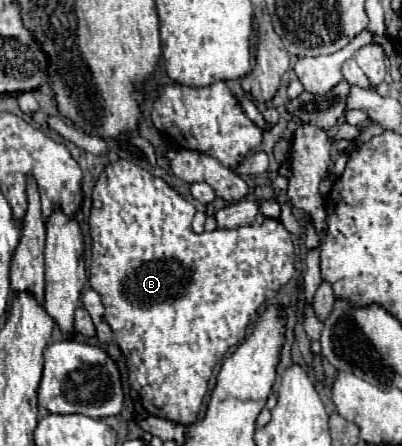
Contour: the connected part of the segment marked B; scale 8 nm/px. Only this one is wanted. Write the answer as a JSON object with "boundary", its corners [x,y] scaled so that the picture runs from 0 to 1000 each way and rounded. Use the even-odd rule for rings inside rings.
{"boundary":[[[289,359],[274,363],[249,399],[239,404],[239,417],[229,426],[229,475],[219,489],[224,502],[224,529],[229,529],[229,592],[224,592],[224,641],[239,650],[254,668],[259,682],[259,722],[279,735],[284,767],[299,776],[303,794],[313,798],[313,821],[318,821],[318,852],[323,865],[348,883],[353,910],[368,919],[373,933],[388,937],[413,937],[443,951],[483,951],[493,942],[502,897],[517,879],[517,852],[532,834],[532,821],[557,803],[557,794],[597,771],[612,753],[612,735],[622,726],[622,713],[637,704],[642,686],[657,682],[667,668],[677,668],[697,641],[706,641],[726,619],[731,619],[731,543],[721,520],[701,507],[697,493],[662,489],[652,502],[627,502],[607,511],[582,511],[582,516],[527,516],[527,520],[502,520],[488,525],[478,516],[478,489],[483,489],[488,466],[478,455],[448,439],[433,422],[423,422],[403,399],[378,395],[373,386],[353,381],[348,372],[318,363],[318,359]]]}

